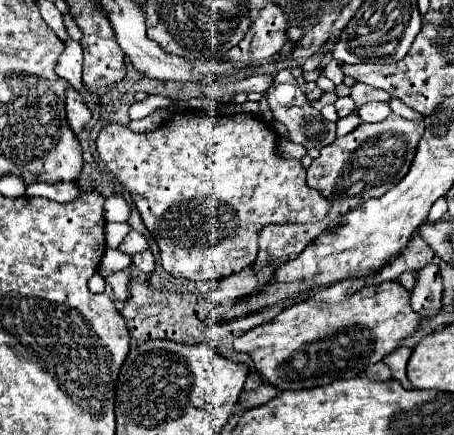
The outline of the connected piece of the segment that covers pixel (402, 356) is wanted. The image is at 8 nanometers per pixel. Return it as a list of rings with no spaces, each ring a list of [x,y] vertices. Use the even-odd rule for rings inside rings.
[[[401,346],[401,348],[393,350],[391,354],[387,354],[387,358],[383,358],[383,362],[389,366],[393,378],[399,380],[405,388],[411,388],[411,384],[407,382],[407,374],[405,374],[405,366],[407,366],[409,356],[411,356],[411,348]]]

